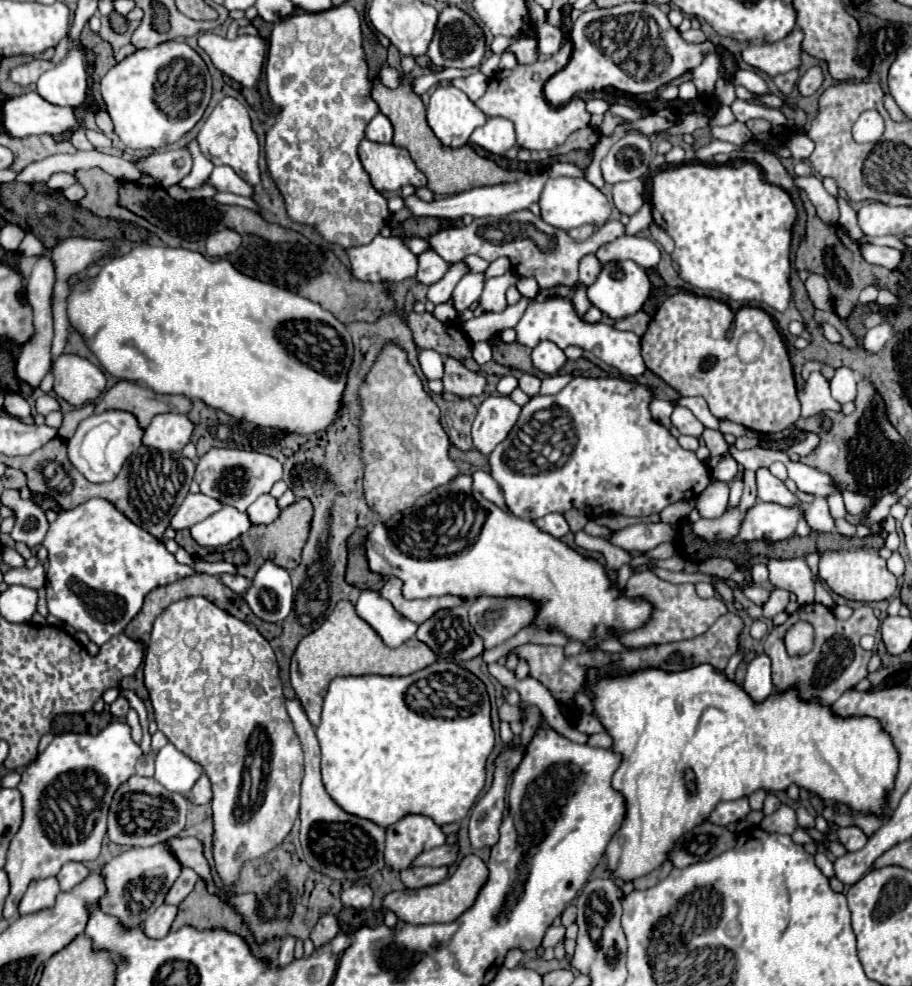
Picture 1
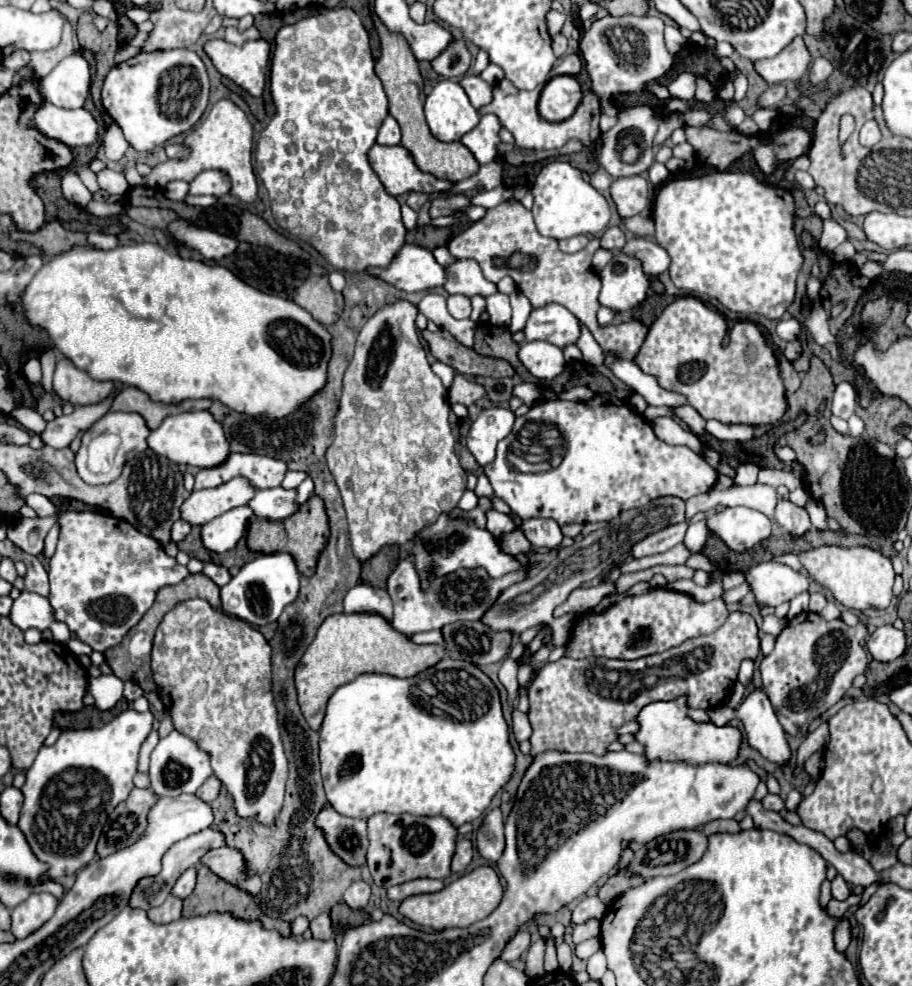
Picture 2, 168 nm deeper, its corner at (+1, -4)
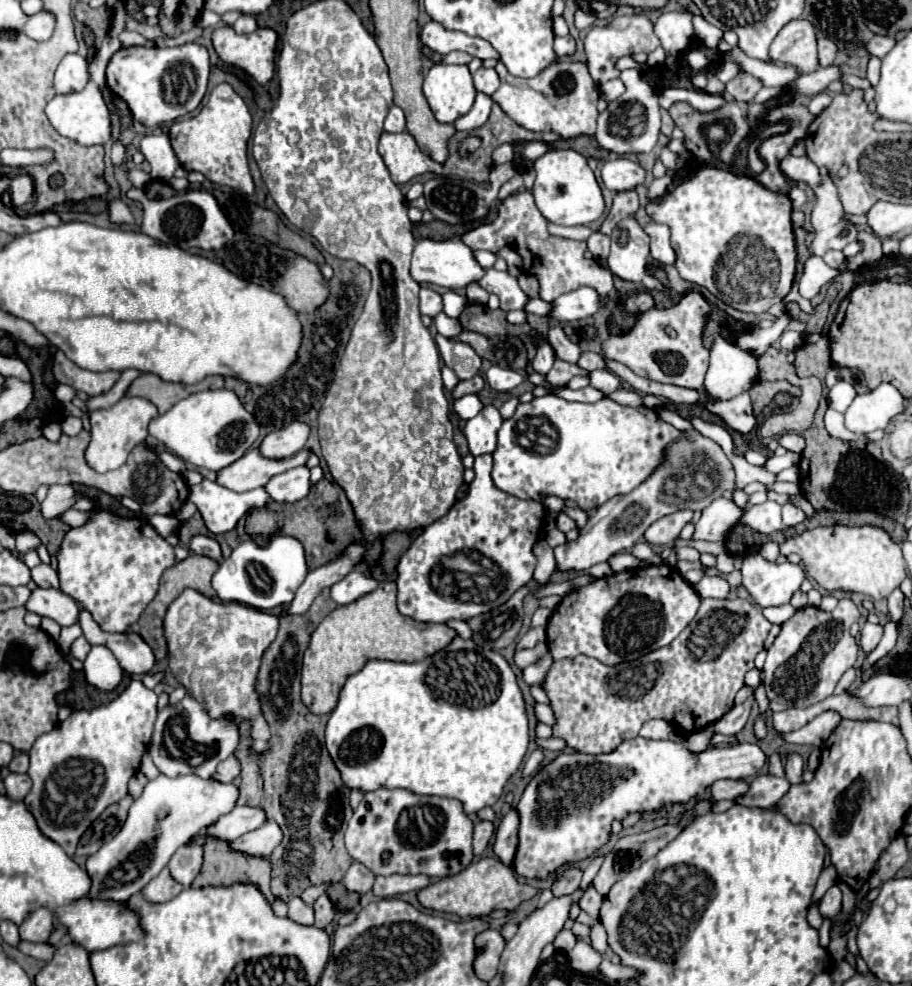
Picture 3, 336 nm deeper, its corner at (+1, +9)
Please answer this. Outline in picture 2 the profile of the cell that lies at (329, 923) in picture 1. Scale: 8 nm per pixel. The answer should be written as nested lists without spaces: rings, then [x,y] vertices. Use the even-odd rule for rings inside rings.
[[[319,914],[311,922],[311,932],[313,932],[313,938],[317,938],[317,940],[329,940],[329,938],[333,938],[333,928],[331,928],[329,914]]]

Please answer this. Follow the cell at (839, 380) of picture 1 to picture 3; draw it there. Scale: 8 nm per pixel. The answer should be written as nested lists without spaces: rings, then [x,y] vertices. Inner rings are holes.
[[[839,379],[831,389],[829,389],[829,395],[827,395],[827,399],[829,399],[829,407],[833,407],[833,409],[837,409],[837,411],[845,411],[849,405],[851,405],[851,401],[855,399],[855,389],[853,389],[853,385],[851,383],[847,383],[847,381],[843,381],[843,379]]]

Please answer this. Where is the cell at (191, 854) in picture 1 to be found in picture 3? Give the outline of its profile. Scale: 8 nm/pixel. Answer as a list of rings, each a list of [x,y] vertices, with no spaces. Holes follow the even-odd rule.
[[[267,821],[259,831],[251,831],[247,835],[241,835],[231,843],[235,851],[243,851],[249,855],[271,855],[271,851],[283,841],[283,831],[275,821]]]

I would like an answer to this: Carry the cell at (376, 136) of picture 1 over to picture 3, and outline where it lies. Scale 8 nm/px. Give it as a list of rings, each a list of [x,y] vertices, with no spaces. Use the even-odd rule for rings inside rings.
[[[391,107],[387,119],[385,119],[385,131],[389,133],[403,133],[405,131],[405,115],[399,107]]]

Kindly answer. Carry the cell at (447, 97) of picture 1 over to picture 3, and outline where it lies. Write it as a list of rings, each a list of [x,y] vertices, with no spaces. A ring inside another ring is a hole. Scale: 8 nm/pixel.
[[[435,63],[425,75],[423,93],[439,123],[453,123],[475,101],[475,87],[467,65]]]

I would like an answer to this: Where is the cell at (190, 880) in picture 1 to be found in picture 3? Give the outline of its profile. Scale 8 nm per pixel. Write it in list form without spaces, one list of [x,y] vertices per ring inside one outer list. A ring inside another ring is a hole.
[[[205,829],[197,831],[195,837],[191,837],[169,861],[169,871],[175,881],[179,881],[183,887],[189,887],[191,881],[201,871],[203,863],[203,845],[205,845]]]

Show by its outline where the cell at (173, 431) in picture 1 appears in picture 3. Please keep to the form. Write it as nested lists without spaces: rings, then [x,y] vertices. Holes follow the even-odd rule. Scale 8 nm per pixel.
[[[209,389],[175,403],[165,415],[149,423],[149,435],[161,441],[169,453],[209,471],[221,471],[243,457],[259,441],[259,423],[241,405],[235,391]]]

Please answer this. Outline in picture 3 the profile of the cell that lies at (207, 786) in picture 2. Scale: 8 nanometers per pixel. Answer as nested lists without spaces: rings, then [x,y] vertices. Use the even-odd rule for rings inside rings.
[[[231,755],[223,763],[219,763],[215,779],[223,781],[223,783],[231,783],[239,773],[241,773],[241,763],[239,763],[239,759],[235,755]]]

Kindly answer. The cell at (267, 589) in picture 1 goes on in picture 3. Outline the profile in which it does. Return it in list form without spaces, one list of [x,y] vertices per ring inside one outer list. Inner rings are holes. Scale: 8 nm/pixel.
[[[273,535],[267,545],[257,545],[253,539],[241,541],[233,553],[219,565],[213,575],[213,589],[223,603],[235,601],[261,611],[285,605],[293,599],[295,591],[307,575],[303,545],[289,535]]]

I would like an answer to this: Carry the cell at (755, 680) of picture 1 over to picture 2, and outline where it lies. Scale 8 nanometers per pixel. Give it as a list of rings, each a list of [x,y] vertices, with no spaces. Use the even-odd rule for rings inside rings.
[[[753,688],[743,698],[737,708],[737,718],[745,726],[749,746],[759,750],[767,760],[783,764],[791,758],[787,736],[763,688]]]

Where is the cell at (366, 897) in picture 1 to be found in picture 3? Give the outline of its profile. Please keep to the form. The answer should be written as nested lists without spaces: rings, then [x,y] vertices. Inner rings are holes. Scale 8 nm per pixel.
[[[353,863],[345,877],[341,879],[341,883],[349,889],[349,891],[355,891],[355,893],[367,893],[371,891],[373,887],[373,881],[375,881],[375,875],[361,863]]]

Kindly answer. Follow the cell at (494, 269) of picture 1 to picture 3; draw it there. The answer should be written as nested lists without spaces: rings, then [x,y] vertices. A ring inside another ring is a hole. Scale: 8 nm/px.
[[[473,283],[471,287],[467,287],[467,289],[465,289],[465,295],[467,295],[467,301],[469,301],[469,303],[481,303],[481,305],[485,305],[487,299],[489,299],[489,291],[483,289],[483,287],[477,285],[477,283]]]

